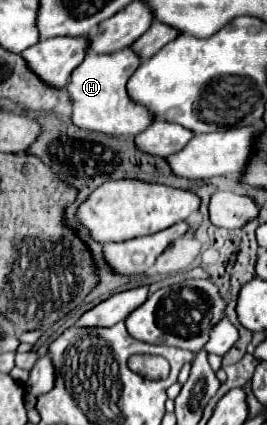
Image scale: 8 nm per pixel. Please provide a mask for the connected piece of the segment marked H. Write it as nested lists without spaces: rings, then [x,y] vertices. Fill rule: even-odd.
[[[127,47],[127,51],[115,51],[115,55],[85,55],[83,63],[71,73],[67,93],[71,99],[71,121],[79,129],[97,131],[105,135],[139,135],[153,121],[151,113],[135,105],[125,93],[127,79],[135,73],[141,59]]]

